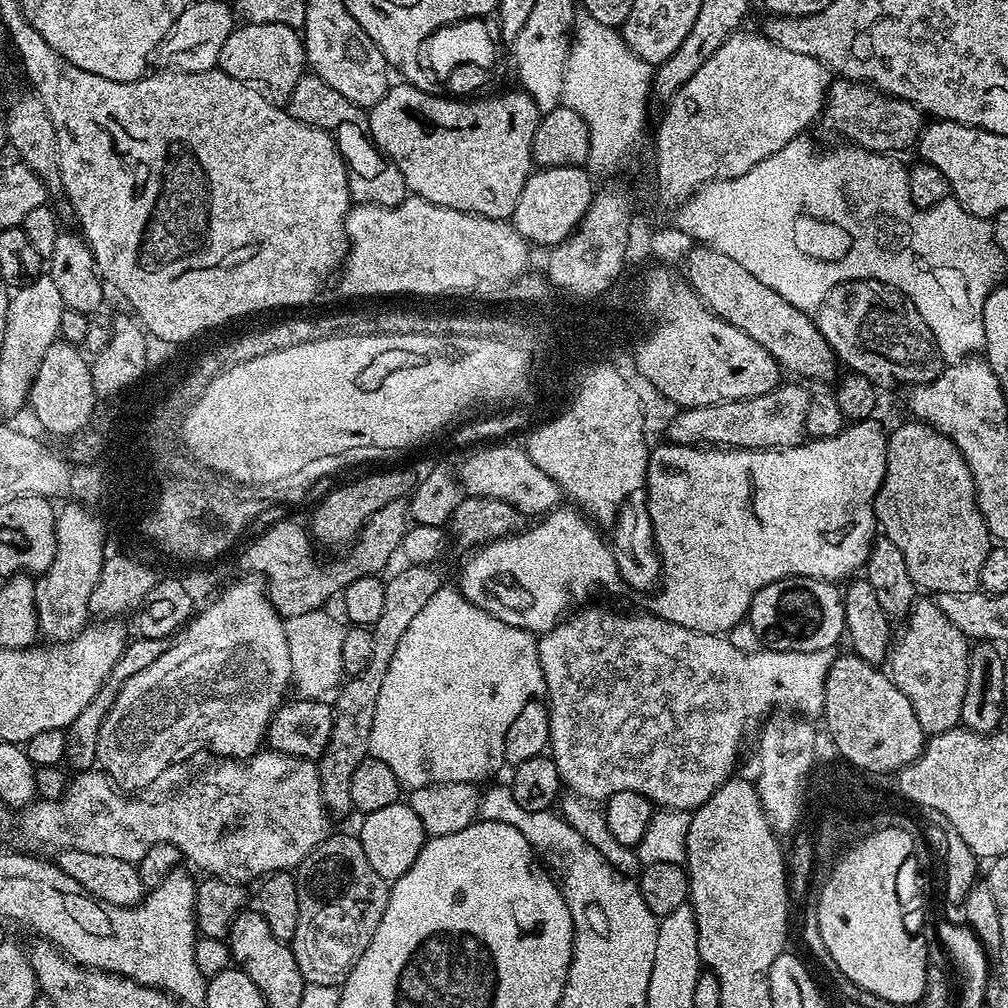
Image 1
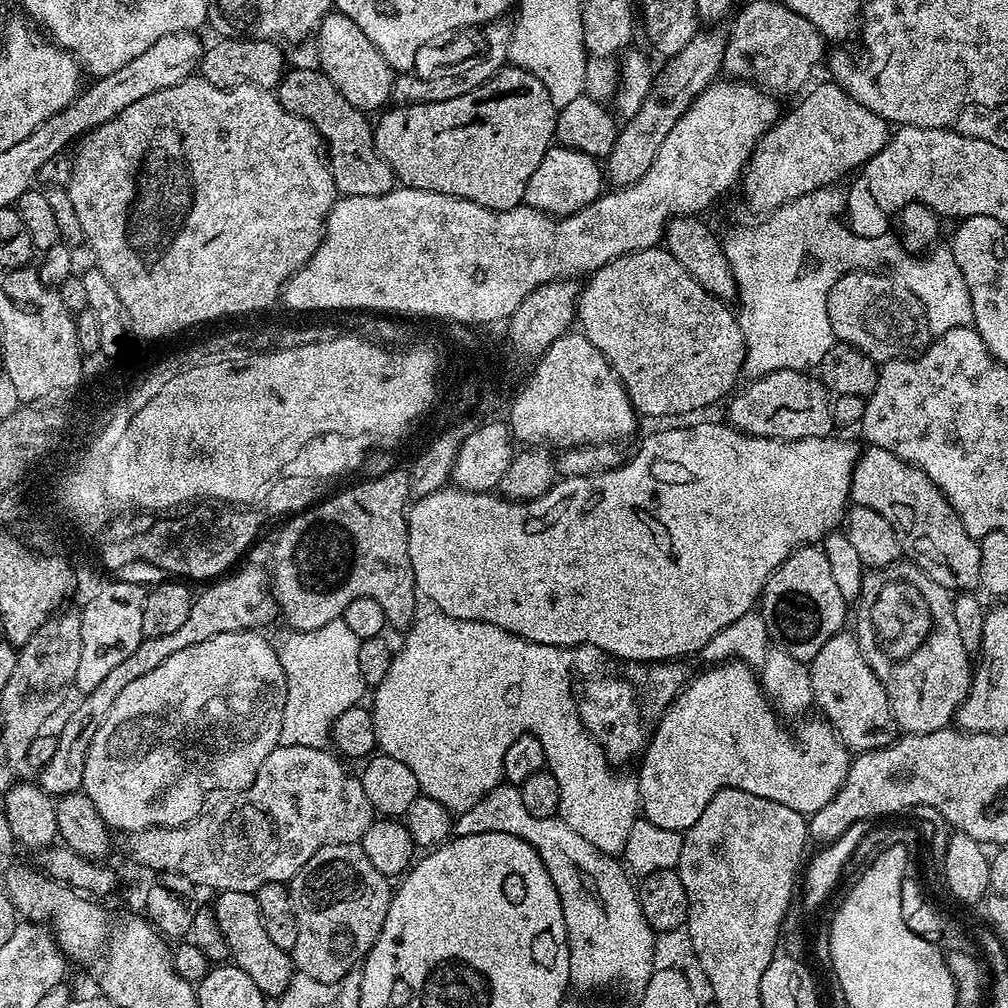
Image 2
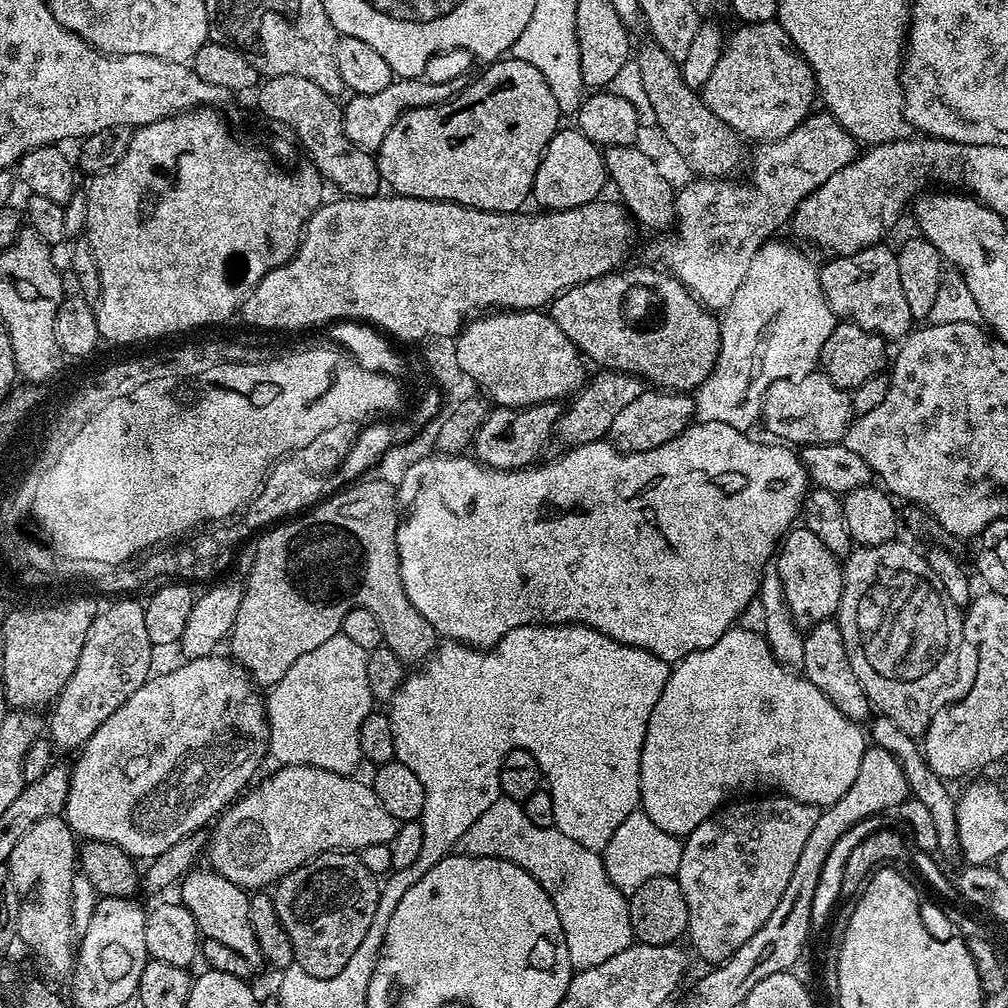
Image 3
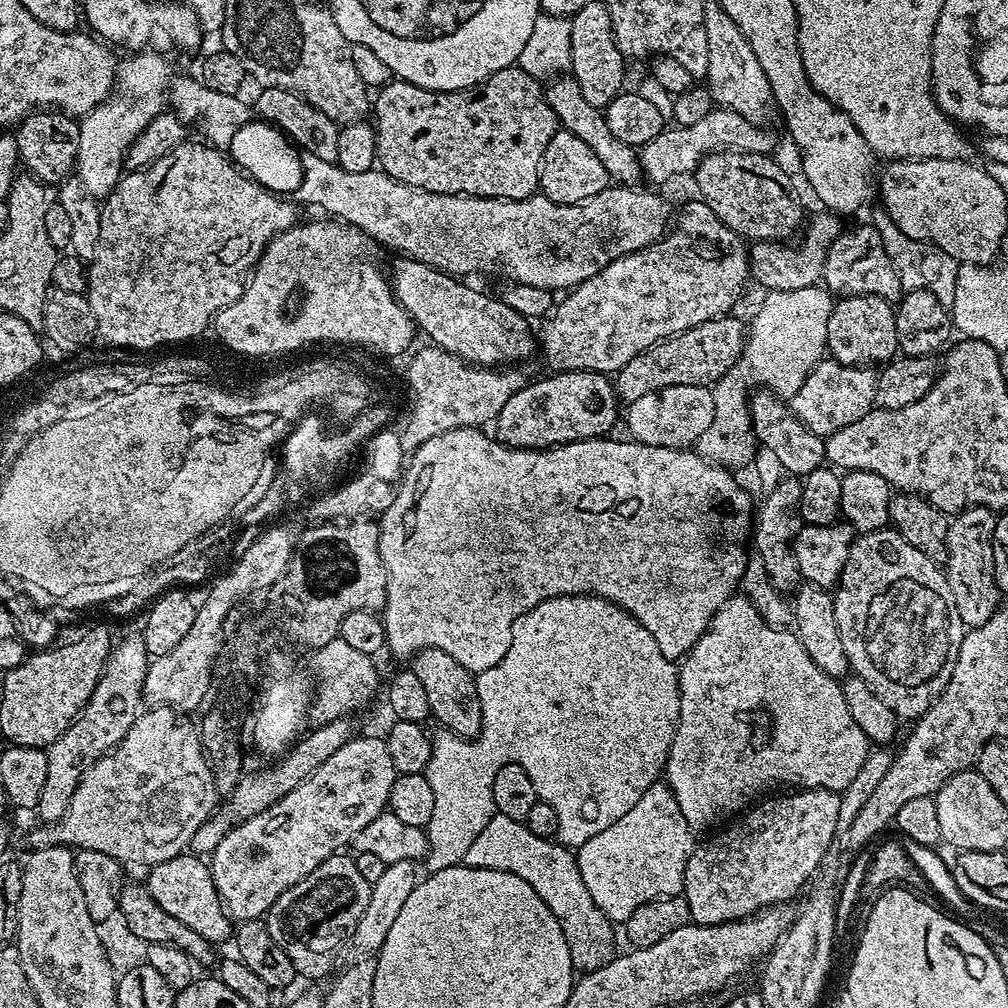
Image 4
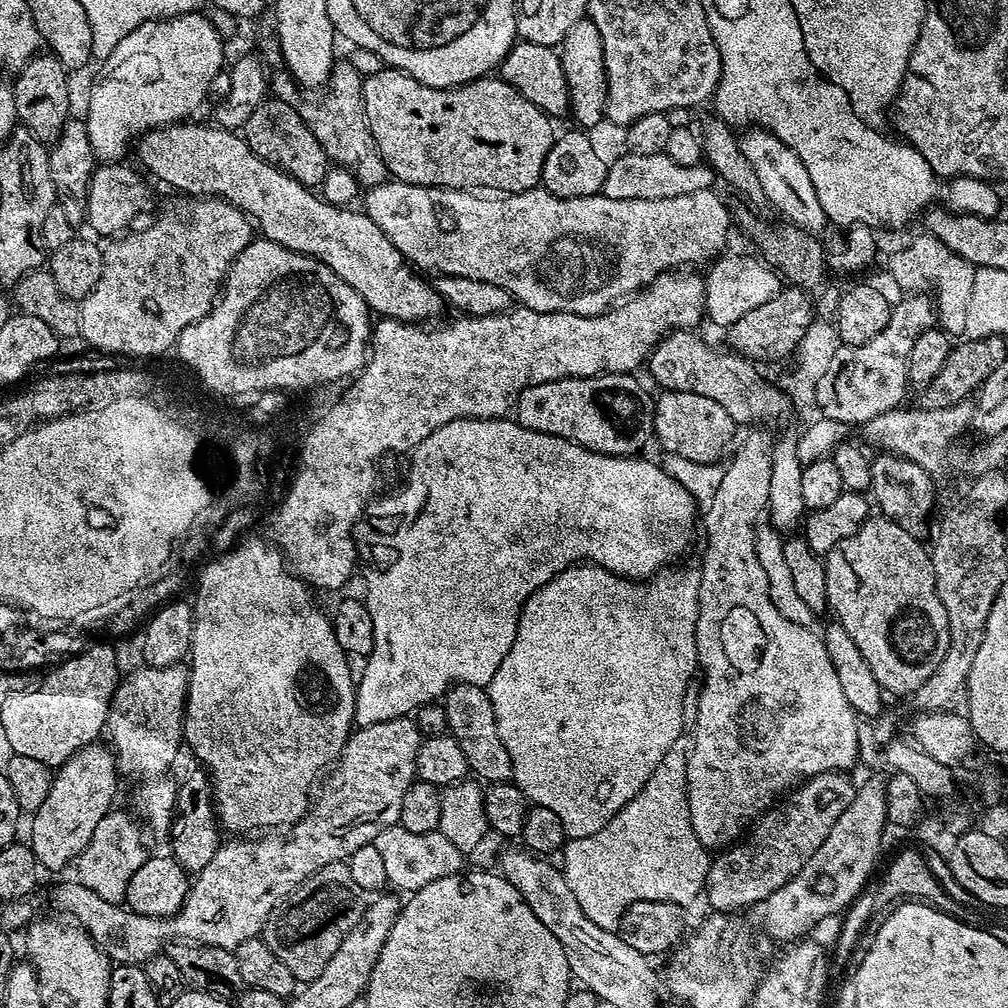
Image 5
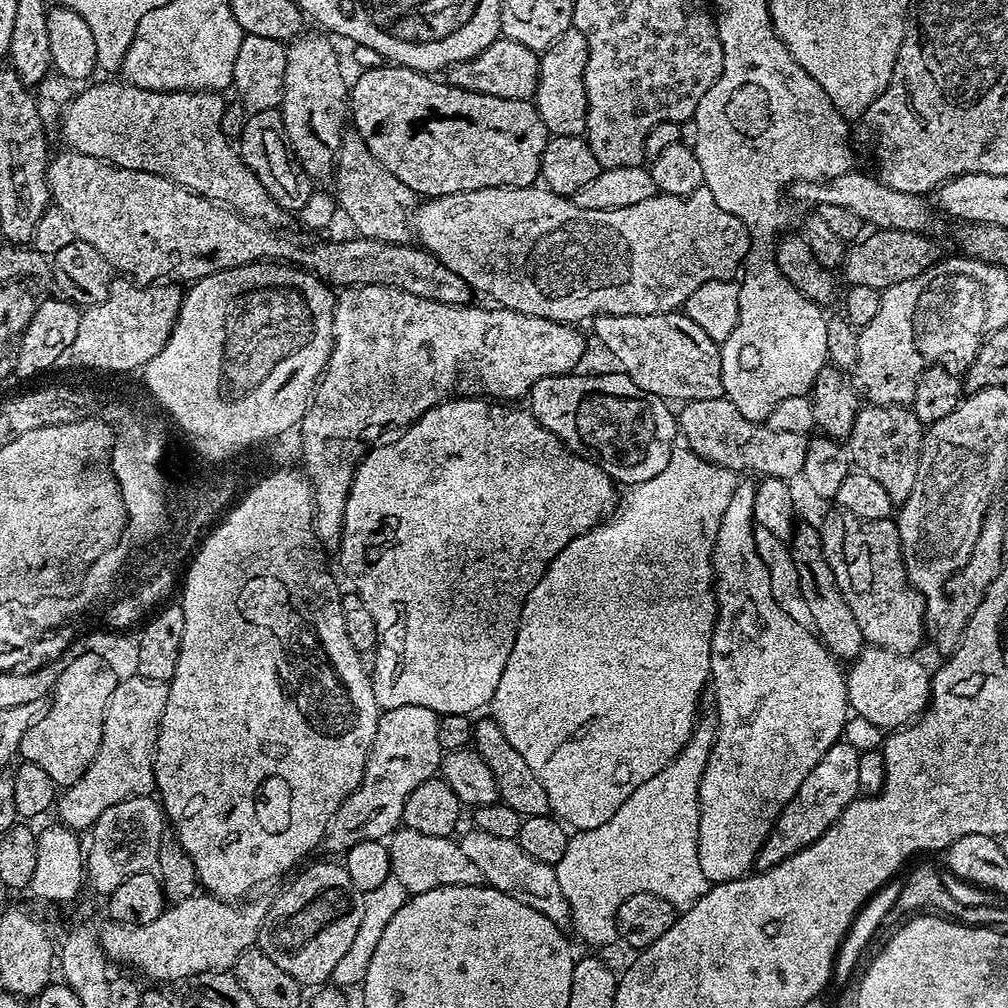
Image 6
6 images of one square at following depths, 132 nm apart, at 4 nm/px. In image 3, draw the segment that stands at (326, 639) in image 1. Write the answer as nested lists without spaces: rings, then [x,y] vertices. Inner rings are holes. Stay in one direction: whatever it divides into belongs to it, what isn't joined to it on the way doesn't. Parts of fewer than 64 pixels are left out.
[[[344,633],[335,635],[327,642],[322,642],[315,650],[302,654],[297,662],[271,687],[267,695],[268,710],[268,754],[279,765],[306,764],[316,768],[330,770],[344,775],[355,775],[359,764],[363,763],[361,750],[361,724],[374,708],[370,694],[370,682],[366,662],[368,653],[362,646],[355,645]]]

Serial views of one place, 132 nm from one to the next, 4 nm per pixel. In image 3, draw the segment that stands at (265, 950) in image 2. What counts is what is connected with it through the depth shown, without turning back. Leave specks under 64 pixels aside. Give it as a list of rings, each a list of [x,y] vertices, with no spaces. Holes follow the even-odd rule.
[[[193,870],[179,881],[179,903],[184,904],[186,910],[190,910],[190,914],[194,914],[194,922],[204,940],[223,942],[225,946],[230,946],[230,950],[242,954],[242,958],[246,958],[246,962],[250,962],[254,966],[259,965],[262,953],[260,940],[256,936],[250,918],[249,893],[234,882],[230,882],[230,878],[222,878],[222,874],[211,870],[203,871]]]

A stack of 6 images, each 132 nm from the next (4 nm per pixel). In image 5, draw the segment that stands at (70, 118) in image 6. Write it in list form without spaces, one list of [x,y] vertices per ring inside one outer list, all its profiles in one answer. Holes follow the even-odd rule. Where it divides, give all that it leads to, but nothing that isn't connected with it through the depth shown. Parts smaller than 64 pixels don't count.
[[[177,122],[174,124],[166,124],[162,128],[154,128],[150,132],[144,133],[139,137],[138,143],[135,145],[134,152],[140,155],[140,160],[161,180],[164,184],[169,184],[172,188],[177,188],[177,193],[187,194],[189,196],[210,196],[225,200],[227,204],[233,204],[236,208],[241,208],[248,219],[258,229],[259,235],[265,240],[273,240],[282,246],[286,246],[295,252],[301,252],[307,256],[313,256],[315,260],[321,260],[330,270],[334,270],[334,274],[338,274],[338,278],[342,278],[342,282],[346,282],[346,286],[354,286],[354,290],[358,290],[358,294],[368,304],[369,309],[373,313],[379,314],[381,317],[390,320],[406,320],[409,322],[432,322],[440,311],[445,311],[446,305],[444,300],[438,294],[435,283],[431,279],[423,280],[421,273],[409,261],[404,259],[395,246],[390,242],[390,238],[386,238],[386,234],[382,234],[382,230],[378,230],[378,226],[374,226],[371,218],[364,213],[363,210],[357,210],[352,206],[341,206],[339,204],[331,204],[326,202],[324,197],[317,194],[313,189],[305,188],[289,172],[284,172],[274,164],[269,164],[268,161],[258,158],[258,154],[254,154],[254,150],[250,150],[250,146],[245,142],[243,135],[237,134],[233,129],[222,128],[215,123],[207,122],[208,124],[188,124],[192,122]]]

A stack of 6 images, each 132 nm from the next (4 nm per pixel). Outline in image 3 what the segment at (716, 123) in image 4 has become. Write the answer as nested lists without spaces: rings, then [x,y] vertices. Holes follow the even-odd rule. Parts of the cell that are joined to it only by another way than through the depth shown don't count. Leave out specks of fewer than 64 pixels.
[[[767,20],[761,24],[739,25],[736,33],[729,35],[724,41],[724,49],[718,58],[718,66],[714,66],[714,74],[702,90],[705,106],[717,115],[726,126],[741,137],[767,142],[786,138],[790,130],[794,130],[813,111],[812,99],[817,99],[816,79],[812,68],[799,55],[786,34],[786,30],[776,20]]]

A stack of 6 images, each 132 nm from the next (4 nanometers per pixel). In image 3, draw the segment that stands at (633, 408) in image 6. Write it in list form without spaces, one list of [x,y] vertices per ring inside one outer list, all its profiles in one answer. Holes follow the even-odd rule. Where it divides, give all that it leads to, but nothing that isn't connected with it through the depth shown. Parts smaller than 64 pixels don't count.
[[[556,402],[531,404],[529,408],[493,407],[474,437],[475,459],[488,468],[507,472],[535,465],[541,459],[540,451],[547,446],[548,439],[553,439],[561,411],[561,405]]]

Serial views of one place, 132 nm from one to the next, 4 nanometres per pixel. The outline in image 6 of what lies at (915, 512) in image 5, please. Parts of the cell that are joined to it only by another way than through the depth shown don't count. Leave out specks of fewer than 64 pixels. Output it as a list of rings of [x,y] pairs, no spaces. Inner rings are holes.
[[[868,404],[856,413],[852,429],[846,441],[846,451],[851,463],[859,471],[870,474],[882,490],[892,499],[893,505],[899,506],[906,498],[910,498],[910,490],[914,488],[914,477],[918,474],[918,458],[920,457],[920,443],[924,441],[925,425],[920,423],[913,414],[911,407],[899,404]]]

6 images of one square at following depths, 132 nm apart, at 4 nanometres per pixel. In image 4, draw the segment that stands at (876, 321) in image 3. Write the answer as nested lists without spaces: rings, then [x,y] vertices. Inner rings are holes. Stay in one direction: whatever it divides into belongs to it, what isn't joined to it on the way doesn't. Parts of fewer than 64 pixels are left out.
[[[871,226],[841,231],[824,259],[822,284],[833,297],[877,296],[892,302],[901,295],[898,274],[883,249],[882,239]]]

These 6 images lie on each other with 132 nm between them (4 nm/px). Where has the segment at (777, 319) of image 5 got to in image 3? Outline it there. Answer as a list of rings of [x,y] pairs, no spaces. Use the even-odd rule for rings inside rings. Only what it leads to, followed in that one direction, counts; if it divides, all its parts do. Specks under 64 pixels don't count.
[[[601,369],[597,373],[577,393],[577,396],[570,402],[573,403],[569,408],[561,411],[554,436],[557,442],[559,440],[564,444],[563,446],[575,447],[577,444],[589,444],[590,441],[607,437],[617,414],[646,390],[645,381],[632,373],[618,372],[612,369]]]

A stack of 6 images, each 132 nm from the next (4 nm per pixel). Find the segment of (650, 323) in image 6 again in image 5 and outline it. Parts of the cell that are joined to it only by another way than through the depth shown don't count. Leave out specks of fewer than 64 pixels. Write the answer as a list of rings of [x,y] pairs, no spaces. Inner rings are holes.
[[[677,330],[656,343],[646,359],[646,369],[661,384],[660,388],[674,391],[690,391],[714,399],[730,414],[736,426],[767,426],[784,428],[794,420],[794,407],[788,393],[780,384],[771,384],[756,373],[757,366],[751,359],[737,355],[732,350],[723,352],[707,344],[692,330]]]

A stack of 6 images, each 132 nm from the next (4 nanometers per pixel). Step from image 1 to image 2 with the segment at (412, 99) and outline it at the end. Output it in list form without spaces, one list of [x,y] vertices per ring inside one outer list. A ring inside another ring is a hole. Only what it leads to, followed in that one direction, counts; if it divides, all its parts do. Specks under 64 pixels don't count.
[[[505,66],[497,76],[470,90],[470,94],[446,98],[446,102],[401,104],[381,111],[380,121],[374,124],[376,152],[391,166],[393,177],[403,187],[457,196],[483,208],[505,212],[521,207],[530,174],[538,170],[538,162],[553,147],[557,111],[546,86],[534,74]]]

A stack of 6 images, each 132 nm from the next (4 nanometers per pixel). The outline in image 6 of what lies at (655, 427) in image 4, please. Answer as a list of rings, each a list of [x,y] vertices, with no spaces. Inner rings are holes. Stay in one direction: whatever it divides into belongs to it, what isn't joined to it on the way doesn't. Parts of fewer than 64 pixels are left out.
[[[725,396],[687,401],[681,408],[676,424],[687,442],[687,449],[695,456],[721,469],[752,470],[763,477],[792,480],[799,475],[808,449],[807,433],[775,431],[766,424],[751,423]]]

